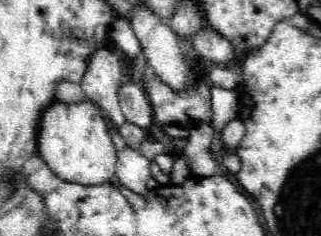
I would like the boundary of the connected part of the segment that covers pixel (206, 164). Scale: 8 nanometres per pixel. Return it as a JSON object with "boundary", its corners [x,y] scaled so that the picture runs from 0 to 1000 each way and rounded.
{"boundary":[[[626,517],[617,538],[598,538],[589,551],[592,576],[583,585],[570,657],[589,682],[595,733],[611,746],[660,746],[692,729],[657,623],[676,568],[657,530]]]}

